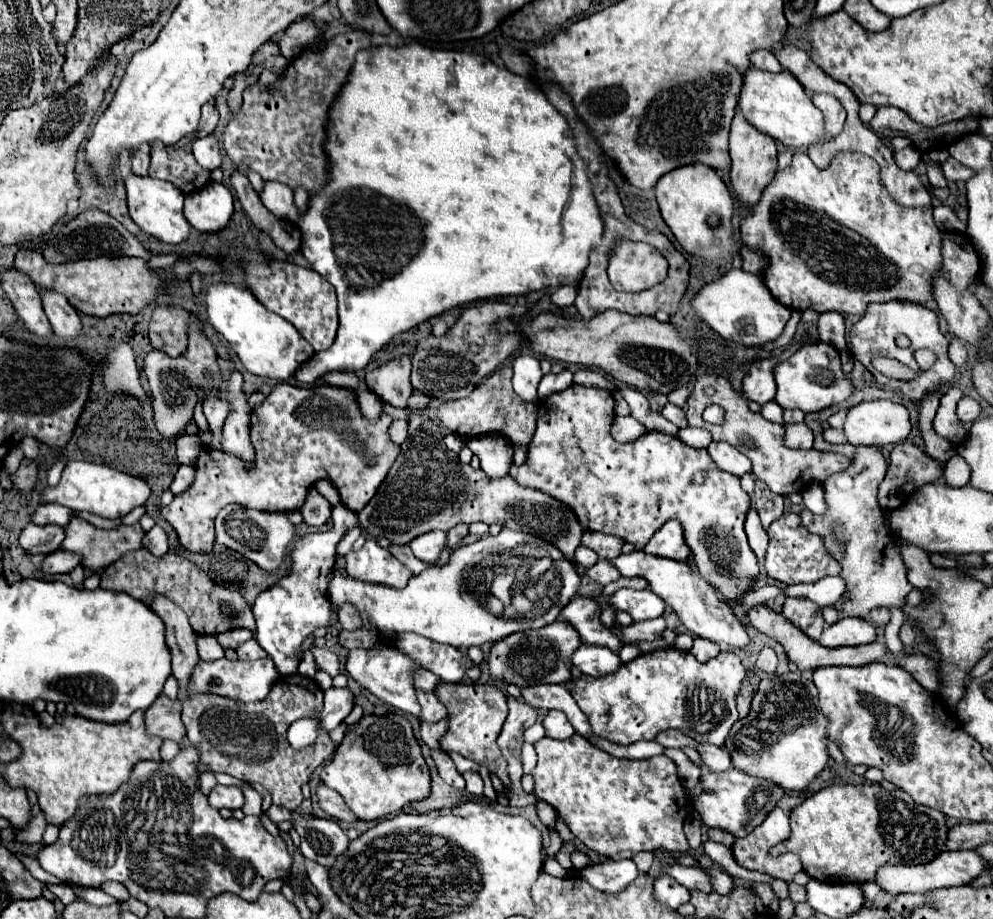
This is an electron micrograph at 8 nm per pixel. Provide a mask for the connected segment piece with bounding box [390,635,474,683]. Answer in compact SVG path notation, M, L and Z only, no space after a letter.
M408 635L408 639L396 639L390 645L400 649L402 653L410 655L416 663L420 663L424 669L436 673L446 683L460 681L464 677L466 669L474 665L456 647L430 643L430 639L422 639L418 635Z

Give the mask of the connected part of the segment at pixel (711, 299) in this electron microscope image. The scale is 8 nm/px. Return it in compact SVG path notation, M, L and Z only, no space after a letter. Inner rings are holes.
M730 269L726 275L722 275L718 281L708 283L698 291L692 301L692 311L708 323L712 331L716 331L722 339L742 343L748 347L758 347L762 343L774 341L782 335L784 325L788 323L792 311L778 303L768 287L762 283L762 279L754 273L746 273L742 269Z

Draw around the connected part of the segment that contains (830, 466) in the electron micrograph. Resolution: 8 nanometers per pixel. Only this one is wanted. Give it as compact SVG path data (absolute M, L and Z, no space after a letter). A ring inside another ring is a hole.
M704 375L698 377L694 391L688 399L688 425L692 427L704 427L712 433L714 441L726 441L732 447L746 449L746 457L752 459L752 471L754 475L764 481L776 495L790 495L794 491L802 491L810 481L824 483L832 473L844 471L850 467L852 459L838 455L838 453L822 453L816 449L804 451L804 449L788 449L784 443L784 425L770 423L762 419L762 415L756 415L748 409L744 397L740 397L736 391L732 391L732 385L728 379L718 377L718 375ZM718 403L726 411L726 421L724 425L710 425L702 419L702 411L706 405Z

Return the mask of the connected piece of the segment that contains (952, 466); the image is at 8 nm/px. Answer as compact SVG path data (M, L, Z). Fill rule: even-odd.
M956 453L950 457L950 461L944 467L944 477L950 487L962 487L970 481L970 467L964 463L964 459Z

